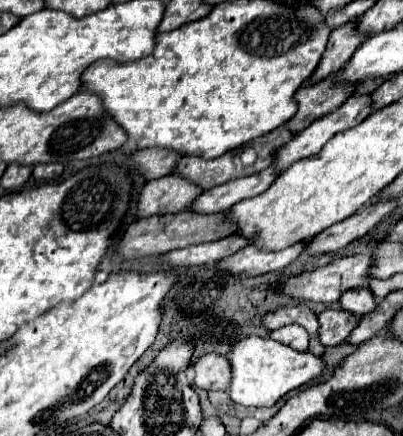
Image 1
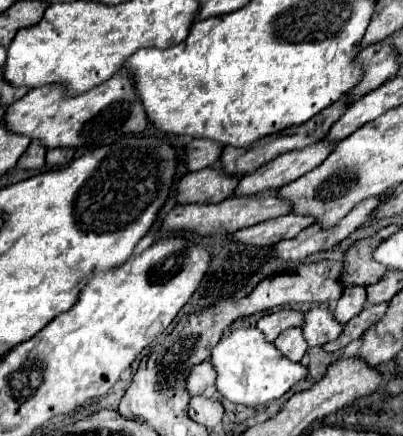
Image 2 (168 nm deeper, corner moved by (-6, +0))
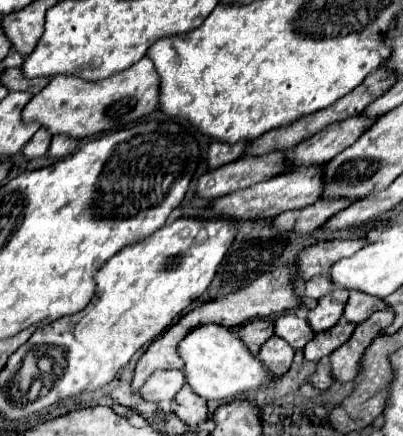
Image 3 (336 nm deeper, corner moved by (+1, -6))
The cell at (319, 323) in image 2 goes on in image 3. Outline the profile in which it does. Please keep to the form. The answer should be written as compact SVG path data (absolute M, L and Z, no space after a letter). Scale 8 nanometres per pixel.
M287 312L275 320L275 336L287 340L291 348L305 348L305 344L315 334L303 316L297 316L295 312Z

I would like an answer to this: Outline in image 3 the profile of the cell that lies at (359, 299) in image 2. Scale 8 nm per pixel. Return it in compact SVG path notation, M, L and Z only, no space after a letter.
M333 288L327 296L319 298L317 306L307 312L307 322L309 322L311 330L323 332L323 330L335 326L339 322L339 318L343 316L347 296L349 296L349 292L345 292L345 288Z

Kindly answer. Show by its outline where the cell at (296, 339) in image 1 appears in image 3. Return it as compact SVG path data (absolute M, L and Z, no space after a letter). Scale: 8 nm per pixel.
M273 336L261 346L257 358L273 376L283 376L293 362L293 354L295 354L293 348L289 348L285 340L281 340L279 336Z

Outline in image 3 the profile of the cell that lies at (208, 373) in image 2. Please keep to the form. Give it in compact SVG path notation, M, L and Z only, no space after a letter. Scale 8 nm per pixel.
M155 370L149 376L149 380L141 386L139 396L147 402L165 404L179 392L183 384L185 384L185 376L181 370Z

